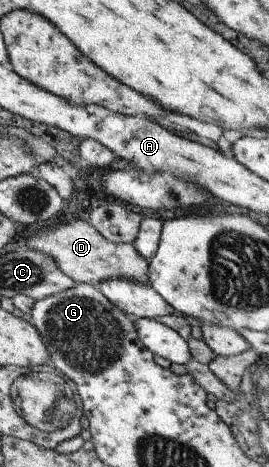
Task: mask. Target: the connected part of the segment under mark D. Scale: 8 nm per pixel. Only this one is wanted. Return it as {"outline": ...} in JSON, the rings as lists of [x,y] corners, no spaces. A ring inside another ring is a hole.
{"outline":[[[69,217],[62,224],[57,224],[55,228],[45,229],[43,233],[35,231],[26,240],[27,248],[40,250],[49,255],[57,263],[68,278],[74,282],[95,284],[109,280],[109,278],[127,278],[131,282],[147,283],[147,264],[146,260],[134,249],[132,244],[115,244],[103,238],[89,222],[80,219],[73,220]]]}

